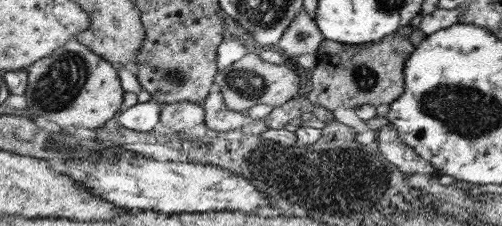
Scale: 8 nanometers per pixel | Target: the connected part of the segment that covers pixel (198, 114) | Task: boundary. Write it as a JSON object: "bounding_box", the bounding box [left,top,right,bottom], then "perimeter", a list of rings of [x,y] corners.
{"bounding_box":[159,100,204,132],"perimeter":[[[184,100],[163,104],[160,107],[159,122],[175,132],[184,132],[192,126],[201,125],[203,119],[204,110],[198,103]]]}

